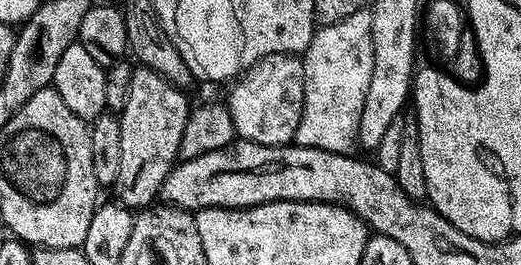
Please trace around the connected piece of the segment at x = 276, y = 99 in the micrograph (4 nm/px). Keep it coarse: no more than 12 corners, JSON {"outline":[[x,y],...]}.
{"outline":[[266,59],[232,82],[233,132],[277,149],[300,125],[302,78]]}

